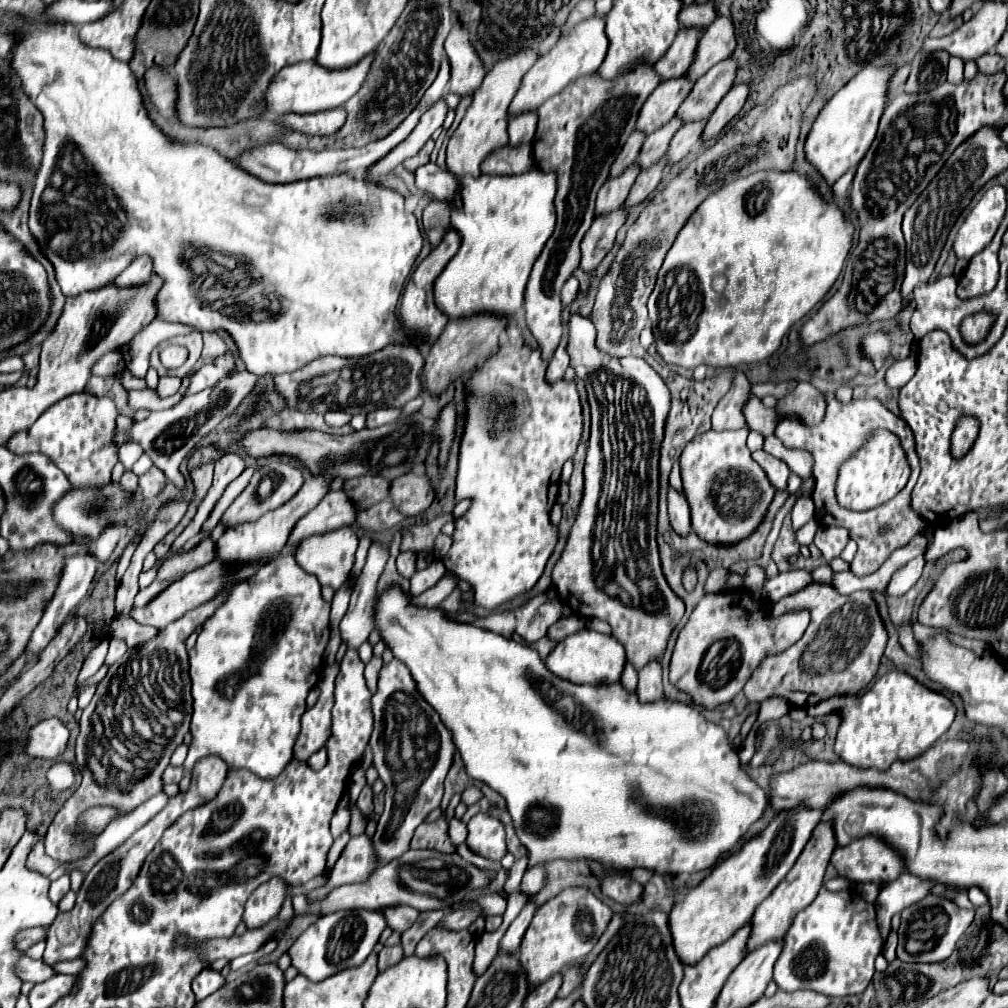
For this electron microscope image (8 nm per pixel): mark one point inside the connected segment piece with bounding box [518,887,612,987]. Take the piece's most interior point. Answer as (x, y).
(559, 934)

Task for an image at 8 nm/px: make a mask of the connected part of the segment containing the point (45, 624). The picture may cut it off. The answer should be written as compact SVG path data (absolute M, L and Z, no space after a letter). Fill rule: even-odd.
M76 555L74 559L68 559L66 561L66 567L64 567L64 573L62 573L62 579L60 579L60 585L52 597L52 601L48 603L46 611L44 611L44 617L42 621L38 623L38 627L34 629L32 637L30 637L30 643L26 647L28 653L42 653L44 647L54 639L54 635L58 633L58 629L62 627L62 623L66 621L66 617L70 615L70 611L76 609L76 605L86 597L90 585L92 585L92 579L94 579L94 573L96 573L96 557L94 555Z

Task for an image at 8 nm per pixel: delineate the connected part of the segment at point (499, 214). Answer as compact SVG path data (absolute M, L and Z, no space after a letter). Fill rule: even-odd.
M532 169L522 175L498 177L498 175L480 175L478 179L462 179L462 209L452 211L452 227L458 231L462 243L458 253L450 259L444 271L434 283L434 301L436 307L446 313L448 319L464 319L472 315L498 315L504 319L514 317L524 305L524 289L534 265L534 259L542 251L546 239L552 235L556 223L554 195L556 195L556 175L540 173Z

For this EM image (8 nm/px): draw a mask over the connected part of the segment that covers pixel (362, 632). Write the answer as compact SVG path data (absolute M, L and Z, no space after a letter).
M372 543L368 549L368 557L366 557L362 575L358 577L358 581L354 585L354 591L350 597L350 607L340 623L342 643L346 643L352 649L358 649L374 629L372 615L374 615L376 583L384 569L386 559L388 559L388 551L384 547L380 547L378 543Z

